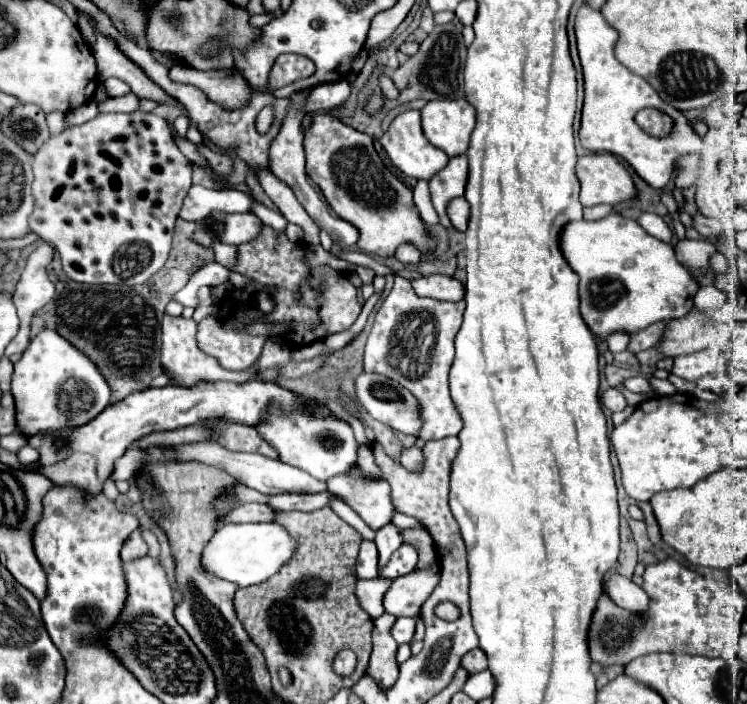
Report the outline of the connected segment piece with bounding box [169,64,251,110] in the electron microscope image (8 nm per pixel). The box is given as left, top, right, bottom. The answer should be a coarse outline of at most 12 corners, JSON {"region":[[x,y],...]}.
{"region":[[183,64],[173,82],[200,88],[225,110],[251,100],[247,80],[235,70],[200,71]]}

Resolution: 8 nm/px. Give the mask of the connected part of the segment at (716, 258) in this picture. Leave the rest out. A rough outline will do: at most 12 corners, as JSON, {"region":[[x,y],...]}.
{"region":[[719,252],[711,256],[711,270],[729,274],[731,262]]}

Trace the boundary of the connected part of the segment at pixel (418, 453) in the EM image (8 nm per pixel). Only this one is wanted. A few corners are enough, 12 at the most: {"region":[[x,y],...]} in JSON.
{"region":[[405,448],[399,462],[409,472],[425,466],[421,448]]}

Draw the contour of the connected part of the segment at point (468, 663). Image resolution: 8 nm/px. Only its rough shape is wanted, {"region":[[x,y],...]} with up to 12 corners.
{"region":[[481,648],[467,652],[461,666],[469,674],[485,670],[487,654]]}

